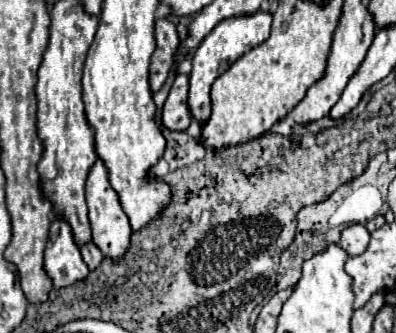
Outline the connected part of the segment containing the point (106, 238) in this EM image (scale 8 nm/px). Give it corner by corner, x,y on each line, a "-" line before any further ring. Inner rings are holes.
96,160
96,164
92,166
92,174
88,174
88,182
86,182
86,202
88,202
88,216
90,216
90,226
92,226
92,242
100,248
100,252
106,258
122,258
128,248
130,248
130,224
128,224
128,216
124,214
118,194
112,190
110,182
108,182
108,172
104,170
104,164
100,160

